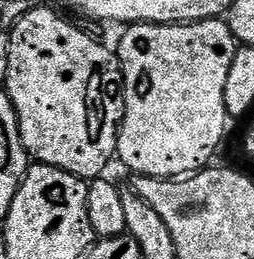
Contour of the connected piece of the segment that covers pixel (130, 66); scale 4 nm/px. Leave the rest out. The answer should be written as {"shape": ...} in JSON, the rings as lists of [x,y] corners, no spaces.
{"shape":[[[217,18],[193,24],[134,24],[123,32],[118,59],[124,72],[124,120],[116,143],[118,160],[136,176],[153,176],[159,180],[191,176],[209,167],[230,123],[224,91],[226,74],[230,74],[230,62],[234,62],[238,47],[232,27]]]}

